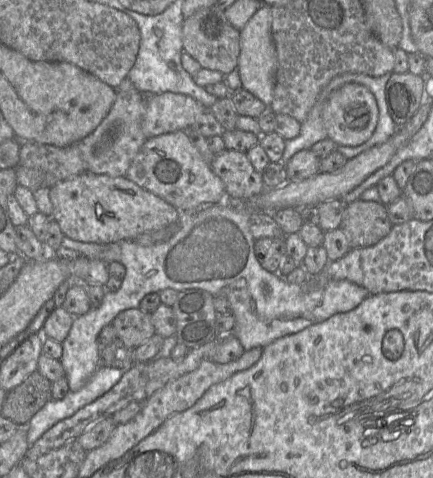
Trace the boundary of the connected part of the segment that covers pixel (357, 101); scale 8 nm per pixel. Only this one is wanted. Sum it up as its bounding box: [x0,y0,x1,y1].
[322,83,379,146]

